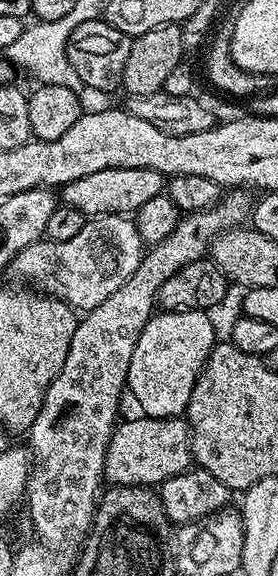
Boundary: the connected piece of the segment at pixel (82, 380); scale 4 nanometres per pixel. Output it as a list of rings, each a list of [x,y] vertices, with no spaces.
[[[230,189],[216,205],[183,214],[176,229],[172,229],[164,241],[153,244],[143,254],[136,273],[132,273],[132,277],[124,281],[124,285],[120,285],[120,289],[116,289],[108,301],[96,305],[96,309],[85,312],[79,318],[76,333],[72,333],[72,341],[68,345],[68,357],[64,357],[64,369],[60,369],[46,390],[40,413],[36,413],[36,421],[28,429],[32,466],[30,479],[26,483],[24,507],[30,510],[30,523],[35,533],[43,539],[39,539],[43,544],[58,543],[69,535],[82,537],[89,532],[96,500],[104,483],[102,469],[108,441],[119,418],[118,402],[122,399],[122,391],[124,395],[127,390],[128,365],[132,365],[132,353],[136,349],[136,341],[140,341],[140,333],[144,333],[144,325],[148,325],[151,315],[155,314],[160,285],[164,285],[164,281],[168,281],[168,277],[172,277],[172,273],[184,265],[203,258],[209,252],[210,242],[220,233],[241,227],[251,218],[252,199],[246,195],[249,194],[245,190]]]

